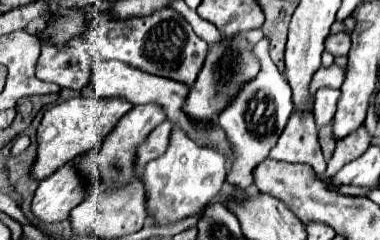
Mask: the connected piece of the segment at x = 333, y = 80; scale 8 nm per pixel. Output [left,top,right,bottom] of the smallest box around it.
[310,64,344,96]

